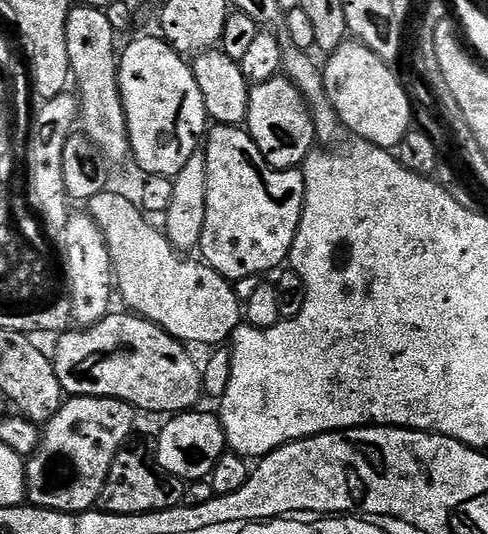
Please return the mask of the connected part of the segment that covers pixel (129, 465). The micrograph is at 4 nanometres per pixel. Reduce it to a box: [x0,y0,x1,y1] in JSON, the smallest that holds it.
[98,440,187,516]

